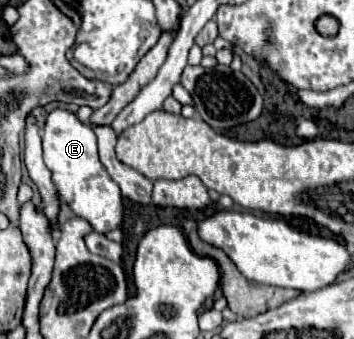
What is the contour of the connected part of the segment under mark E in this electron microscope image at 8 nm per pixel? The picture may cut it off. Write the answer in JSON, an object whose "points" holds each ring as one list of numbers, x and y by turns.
{"points":[[54,110,44,126,42,132,42,146,44,146,44,162,52,172,54,186,60,198,72,208,78,218,90,222,92,230,106,234,116,230,124,218,124,204,118,184,108,176,106,168,98,160,98,146,94,130,80,122,72,112]]}

